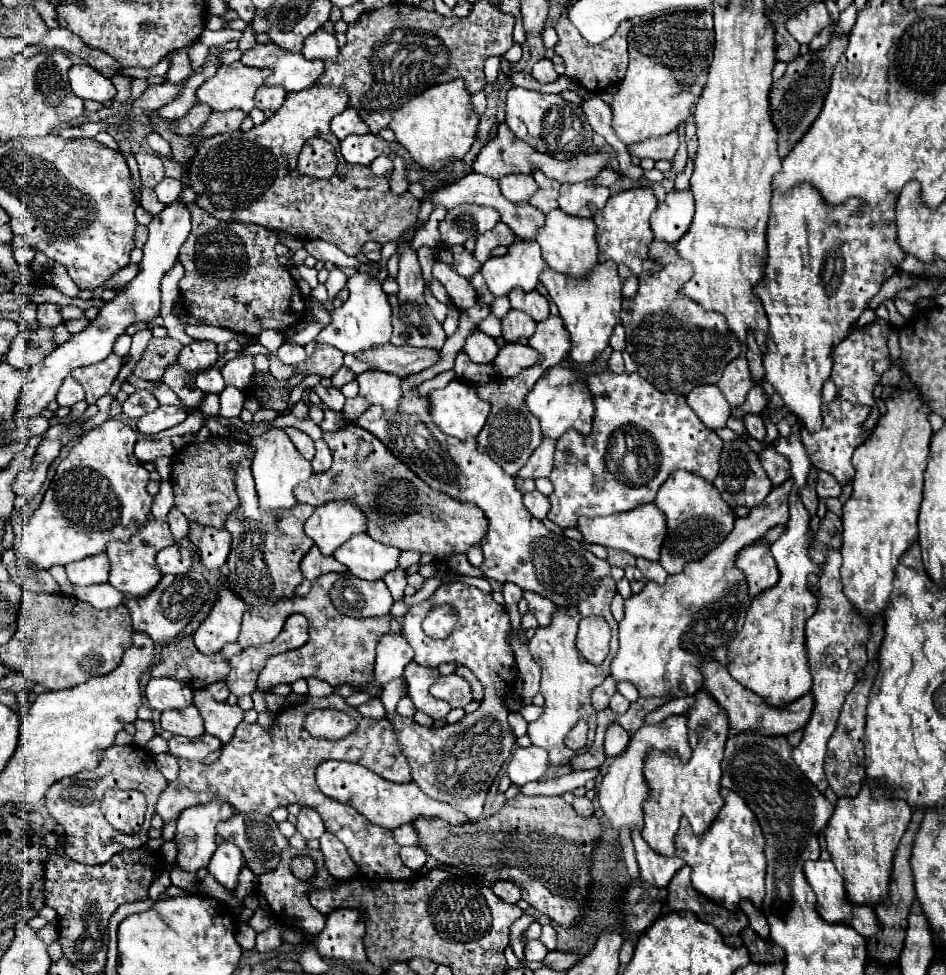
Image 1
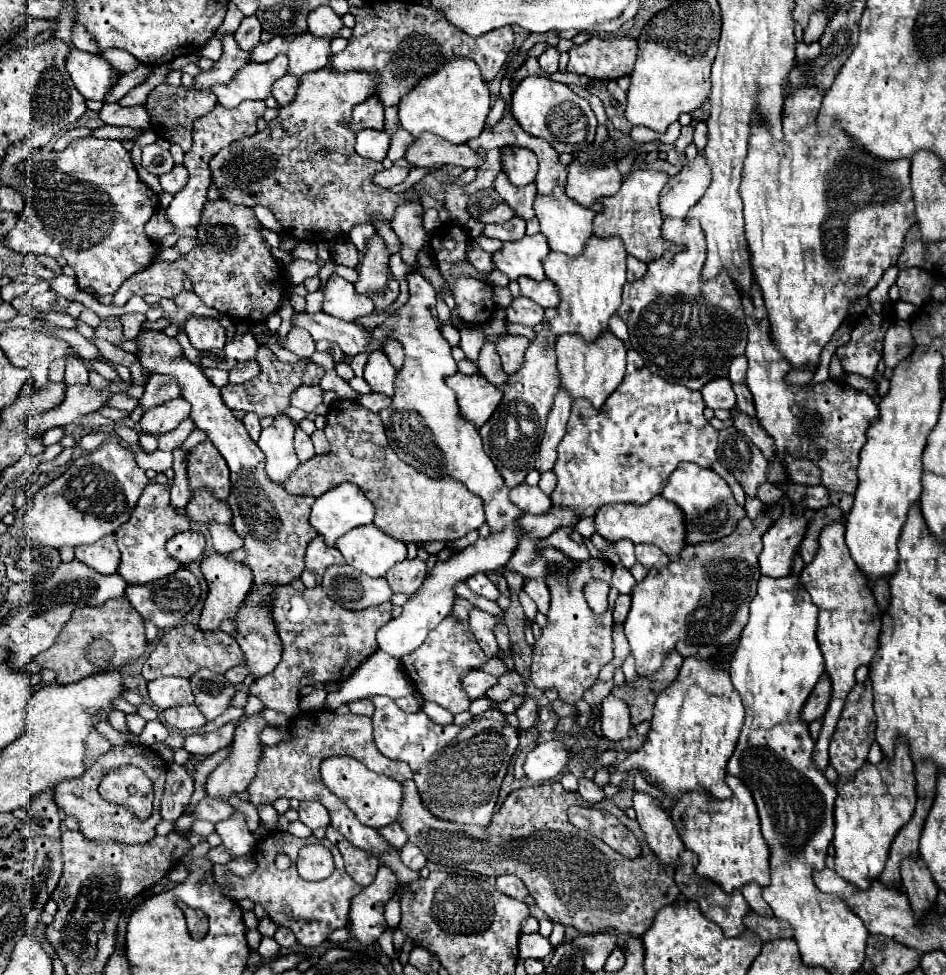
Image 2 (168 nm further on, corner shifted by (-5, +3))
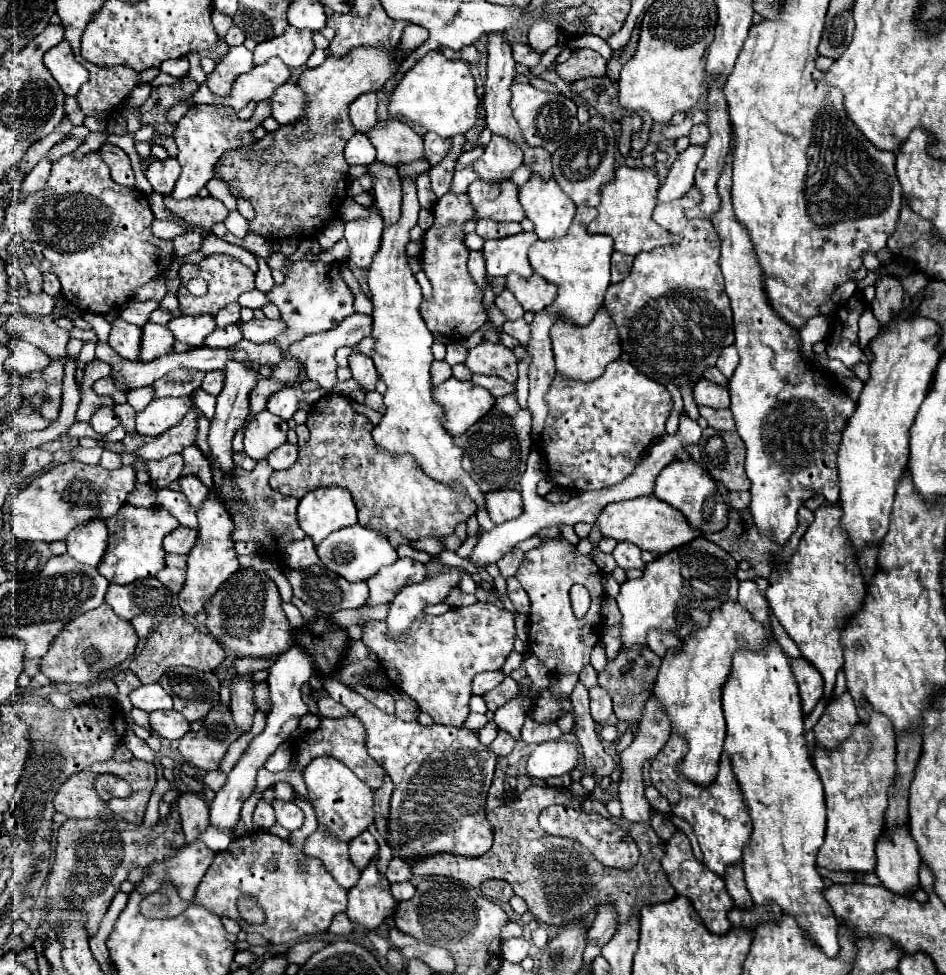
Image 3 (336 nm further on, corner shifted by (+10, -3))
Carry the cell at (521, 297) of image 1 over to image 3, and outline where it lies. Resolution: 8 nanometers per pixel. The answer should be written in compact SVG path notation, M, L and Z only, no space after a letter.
M516 273L508 275L506 277L506 289L512 291L512 295L524 307L524 311L538 313L556 299L556 287L548 281L544 281L536 273L530 279L516 277Z

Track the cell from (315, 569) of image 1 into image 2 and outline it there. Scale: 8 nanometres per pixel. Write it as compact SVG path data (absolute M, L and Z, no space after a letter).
M317 535L305 553L305 571L301 575L301 581L305 583L305 587L317 587L321 585L321 579L323 579L323 573L329 565L343 565L345 559L343 555L335 549L335 547L327 547L323 543L323 537Z

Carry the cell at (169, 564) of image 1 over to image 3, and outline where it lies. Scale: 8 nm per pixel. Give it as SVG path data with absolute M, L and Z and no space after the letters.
M178 527L172 533L164 537L164 551L166 553L176 553L176 555L188 555L188 551L194 547L196 541L196 531L188 527Z

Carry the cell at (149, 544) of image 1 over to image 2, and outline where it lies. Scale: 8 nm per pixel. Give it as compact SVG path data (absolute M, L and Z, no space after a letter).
M147 485L143 495L139 497L135 511L131 513L131 519L127 523L123 523L123 527L119 527L119 531L115 531L117 547L121 551L121 563L119 563L117 573L127 583L133 583L133 585L151 583L155 579L175 573L183 565L167 553L165 543L173 535L187 531L187 529L191 529L191 519L187 519L185 515L179 515L179 511L175 511L175 507L171 507L167 485Z

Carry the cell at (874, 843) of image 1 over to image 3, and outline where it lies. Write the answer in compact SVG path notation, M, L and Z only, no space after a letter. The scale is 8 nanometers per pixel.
M864 703L864 709L870 715L868 725L858 723L854 727L852 737L844 741L836 751L828 753L816 747L816 753L814 753L814 767L824 785L826 811L828 811L826 839L818 851L818 865L830 871L860 871L860 873L874 871L876 867L874 849L876 849L878 837L884 831L884 813L888 809L888 789L892 787L896 777L896 735L894 735L892 723L882 713L876 713L874 709L870 709L868 703Z

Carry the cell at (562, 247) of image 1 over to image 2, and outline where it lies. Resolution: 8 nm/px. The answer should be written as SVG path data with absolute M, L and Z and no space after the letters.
M555 187L553 195L537 195L535 197L535 213L541 223L541 233L547 237L549 247L553 251L565 253L565 255L581 255L587 239L593 235L593 217L595 211L573 203L571 197L567 197L563 187Z

